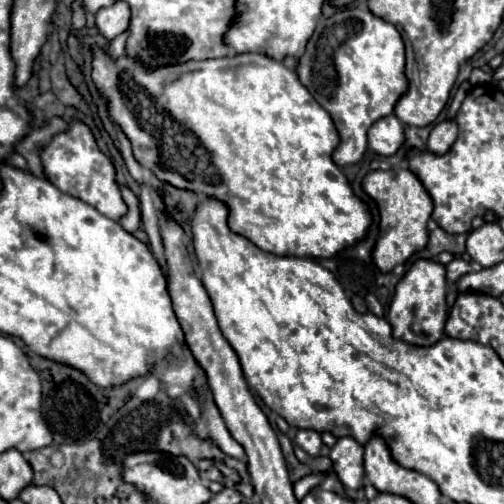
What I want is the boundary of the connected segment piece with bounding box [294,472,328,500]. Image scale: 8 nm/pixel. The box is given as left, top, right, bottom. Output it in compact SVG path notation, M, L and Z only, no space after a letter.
M312 472L312 474L306 474L304 478L300 478L296 484L294 484L294 494L298 500L302 500L314 486L318 486L328 474L320 474L320 472Z

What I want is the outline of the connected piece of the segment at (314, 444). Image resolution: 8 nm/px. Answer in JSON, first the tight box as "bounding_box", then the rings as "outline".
{"bounding_box":[296,430,322,458],"outline":[[[298,430],[296,434],[296,444],[310,456],[310,458],[316,458],[318,452],[320,452],[320,446],[322,446],[322,438],[318,432],[314,430]]]}

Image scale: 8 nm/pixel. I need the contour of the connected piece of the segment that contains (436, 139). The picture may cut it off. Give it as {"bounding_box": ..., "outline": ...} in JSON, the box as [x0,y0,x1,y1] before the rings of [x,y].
{"bounding_box":[428,120,458,154],"outline":[[[442,120],[438,122],[432,132],[430,132],[430,138],[428,138],[428,150],[434,152],[434,154],[444,154],[456,140],[458,136],[458,126],[456,126],[456,120]]]}

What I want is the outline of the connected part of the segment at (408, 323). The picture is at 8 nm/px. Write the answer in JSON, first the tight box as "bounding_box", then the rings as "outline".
{"bounding_box":[386,258,448,346],"outline":[[[420,258],[410,266],[406,276],[398,282],[386,320],[390,322],[396,338],[416,346],[432,346],[444,336],[446,316],[448,316],[448,304],[446,304],[444,264],[430,258]]]}

